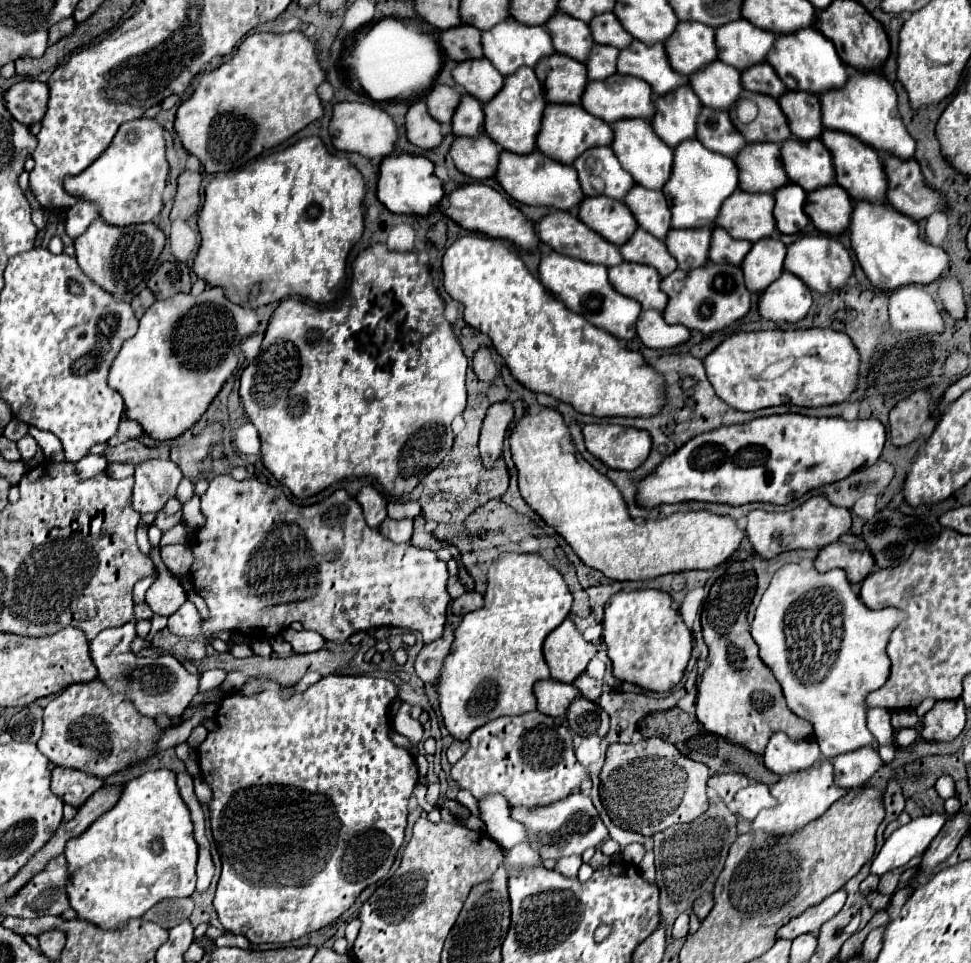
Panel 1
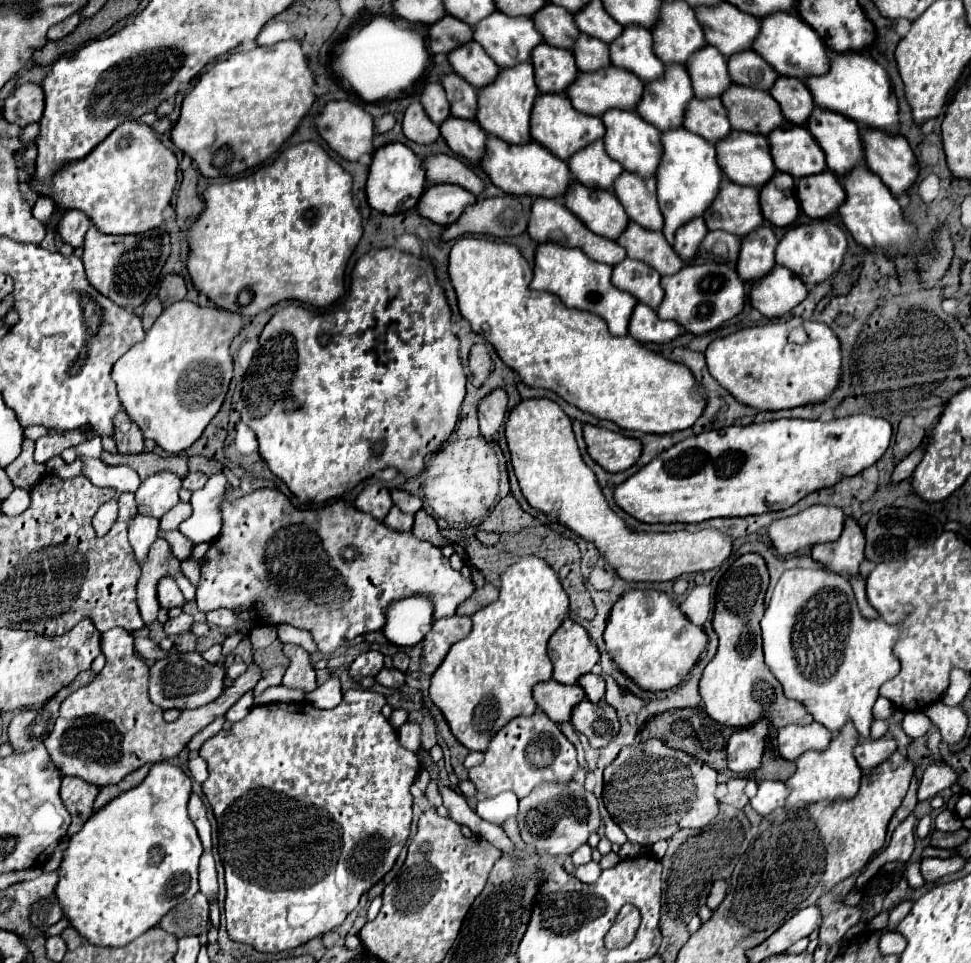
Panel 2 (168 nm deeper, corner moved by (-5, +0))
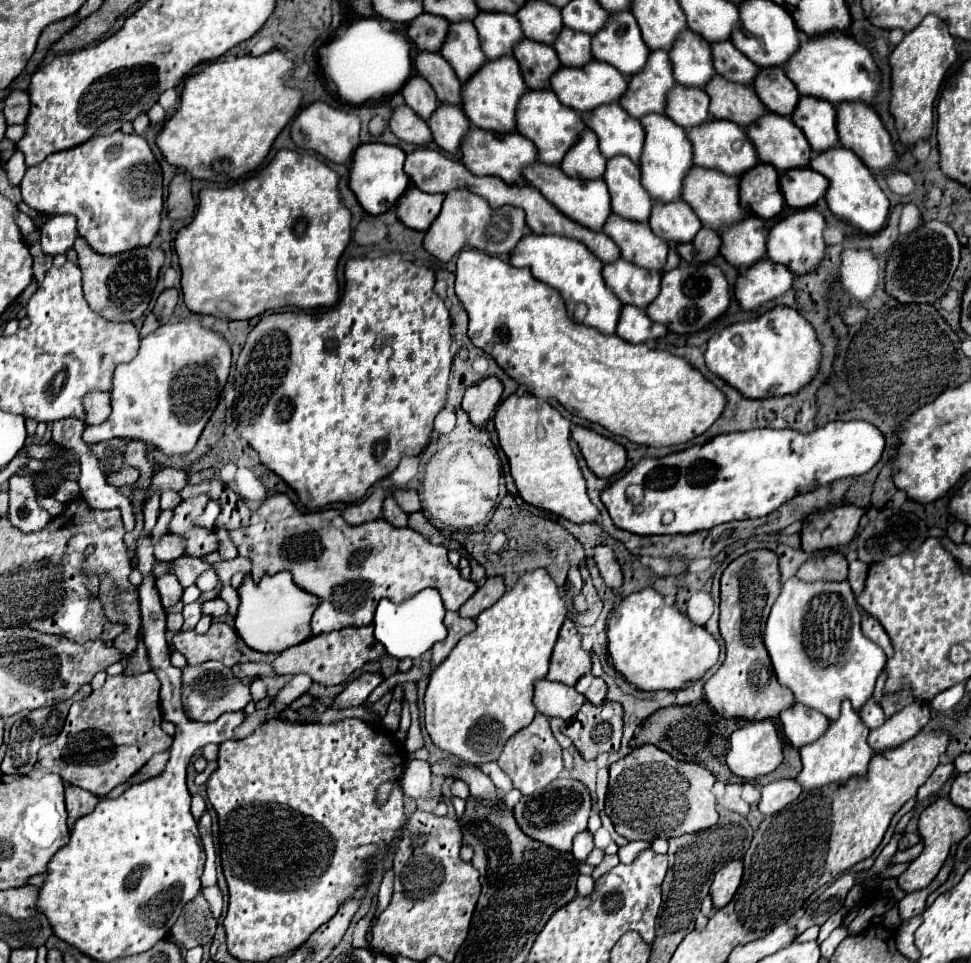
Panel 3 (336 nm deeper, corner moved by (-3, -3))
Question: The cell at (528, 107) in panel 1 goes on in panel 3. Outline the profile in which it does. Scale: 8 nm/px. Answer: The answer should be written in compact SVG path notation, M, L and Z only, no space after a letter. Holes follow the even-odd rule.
M513 56L501 58L501 60L489 60L465 88L465 108L463 112L471 120L475 128L483 128L489 132L497 134L509 134L515 132L515 114L517 114L517 104L521 96L527 92L525 78L521 74L521 68Z

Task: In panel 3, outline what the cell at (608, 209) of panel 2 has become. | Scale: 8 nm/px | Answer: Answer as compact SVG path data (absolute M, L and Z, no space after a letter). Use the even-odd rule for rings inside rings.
M537 164L537 168L529 168L529 172L525 172L525 180L537 190L541 190L541 194L571 220L583 224L593 232L603 232L605 220L611 216L611 196L603 180L573 180L565 176L559 166L547 164Z

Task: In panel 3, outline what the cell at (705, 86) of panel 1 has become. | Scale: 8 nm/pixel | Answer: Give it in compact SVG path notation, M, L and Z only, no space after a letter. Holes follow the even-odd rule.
M691 30L677 40L677 48L669 56L673 56L673 76L681 86L705 88L715 76L711 44Z

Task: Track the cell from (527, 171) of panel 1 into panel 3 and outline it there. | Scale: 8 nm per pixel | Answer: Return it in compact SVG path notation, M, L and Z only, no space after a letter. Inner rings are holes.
M473 128L469 132L469 136L465 136L463 144L461 144L461 160L463 164L477 176L499 176L505 184L523 184L523 170L527 166L533 166L539 162L537 158L537 148L533 146L531 140L527 140L525 136L513 132L513 136L497 136L495 132L485 132L481 128Z

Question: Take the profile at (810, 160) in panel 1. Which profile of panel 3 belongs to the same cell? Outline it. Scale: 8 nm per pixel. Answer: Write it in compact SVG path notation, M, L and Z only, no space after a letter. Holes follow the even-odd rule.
M771 114L765 116L765 120L757 120L753 128L747 128L747 136L753 140L757 148L757 156L763 164L775 166L779 172L791 170L791 168L807 168L811 162L811 146L805 140L805 134L793 124L793 120L785 116Z

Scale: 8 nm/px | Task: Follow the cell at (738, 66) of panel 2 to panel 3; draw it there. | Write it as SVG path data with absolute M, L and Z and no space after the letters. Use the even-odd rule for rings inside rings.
M729 40L725 44L711 44L711 48L717 74L737 84L753 84L759 74L757 64L753 64L745 54L737 52L737 48Z

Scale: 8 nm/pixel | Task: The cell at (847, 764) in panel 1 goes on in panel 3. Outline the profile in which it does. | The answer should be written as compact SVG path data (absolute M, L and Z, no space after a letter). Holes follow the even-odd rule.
M909 704L895 716L887 718L881 728L871 730L867 744L873 748L873 752L897 748L899 744L911 740L927 724L929 724L929 708L925 704Z

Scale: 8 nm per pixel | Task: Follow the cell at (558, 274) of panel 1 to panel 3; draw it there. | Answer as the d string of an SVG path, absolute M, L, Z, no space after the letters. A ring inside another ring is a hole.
M527 234L517 248L513 250L511 256L513 266L527 266L533 274L535 280L551 286L557 290L567 306L567 312L571 316L571 310L575 304L585 304L587 306L587 316L583 324L597 328L599 332L605 334L615 334L619 314L621 314L621 300L605 286L603 282L603 264L593 256L581 242L569 240L563 236L537 236L537 234Z

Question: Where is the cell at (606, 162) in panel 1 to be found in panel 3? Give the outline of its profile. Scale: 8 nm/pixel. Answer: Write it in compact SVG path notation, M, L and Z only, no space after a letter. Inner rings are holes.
M591 130L585 132L585 140L581 140L581 144L577 144L577 148L573 148L573 152L561 162L561 170L579 180L599 180L603 178L605 168L607 160L601 156L597 136Z

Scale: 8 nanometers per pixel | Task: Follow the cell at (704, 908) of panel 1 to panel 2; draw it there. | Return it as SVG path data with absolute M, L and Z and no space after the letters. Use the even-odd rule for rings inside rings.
M715 881L715 885L711 887L711 893L707 897L707 907L709 909L717 909L717 905L725 899L727 889L729 889L729 883L727 881Z

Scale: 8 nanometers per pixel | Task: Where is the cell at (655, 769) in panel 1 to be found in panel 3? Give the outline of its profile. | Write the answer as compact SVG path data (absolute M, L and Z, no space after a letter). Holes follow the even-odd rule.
M641 746L611 764L609 768L609 792L605 802L605 812L611 818L617 834L625 836L627 840L647 840L653 842L657 838L675 838L689 832L701 832L717 824L717 810L715 810L715 796L711 792L715 784L713 774L695 762L681 762L671 758L665 750L657 746Z

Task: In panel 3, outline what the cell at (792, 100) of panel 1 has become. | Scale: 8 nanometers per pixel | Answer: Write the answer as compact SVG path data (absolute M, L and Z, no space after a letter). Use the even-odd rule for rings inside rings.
M763 68L761 76L757 76L757 80L753 82L753 88L757 96L761 96L769 112L775 112L779 116L791 116L801 98L783 68Z

